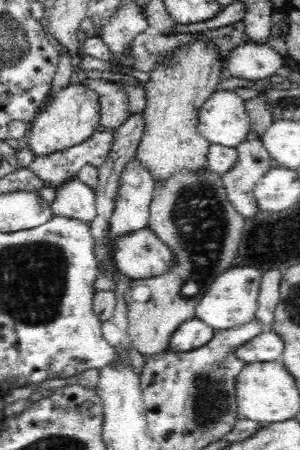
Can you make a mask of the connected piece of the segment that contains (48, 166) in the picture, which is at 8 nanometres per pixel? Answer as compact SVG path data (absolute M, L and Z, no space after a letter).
M100 128L80 145L36 156L27 167L34 171L45 187L56 189L65 181L76 178L80 168L86 164L99 168L106 161L113 140L112 132Z

